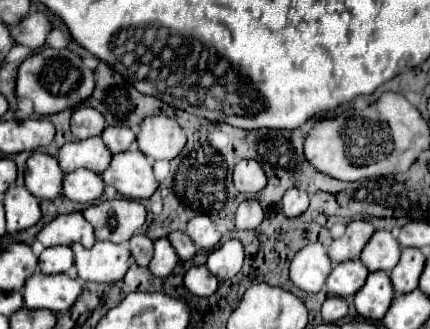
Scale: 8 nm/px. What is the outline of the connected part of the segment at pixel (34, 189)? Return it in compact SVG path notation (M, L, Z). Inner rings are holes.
M34 151L24 169L24 185L38 199L54 199L62 193L62 169L58 161L42 151Z

